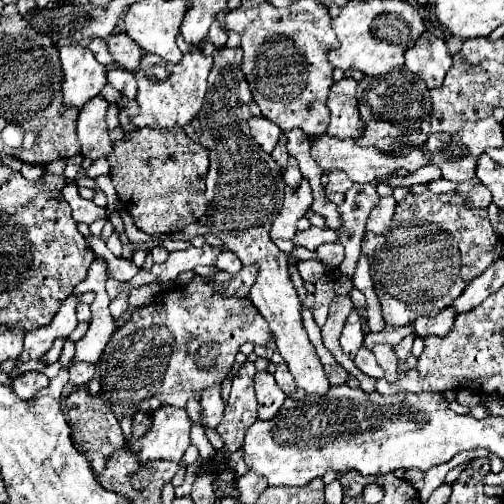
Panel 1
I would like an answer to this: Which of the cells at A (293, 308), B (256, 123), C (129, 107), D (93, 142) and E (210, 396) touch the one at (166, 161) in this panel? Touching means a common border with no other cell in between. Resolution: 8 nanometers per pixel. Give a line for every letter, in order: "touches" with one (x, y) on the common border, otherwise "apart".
A: touches (206, 175)
B: apart
C: touches (125, 130)
D: touches (111, 143)
E: apart

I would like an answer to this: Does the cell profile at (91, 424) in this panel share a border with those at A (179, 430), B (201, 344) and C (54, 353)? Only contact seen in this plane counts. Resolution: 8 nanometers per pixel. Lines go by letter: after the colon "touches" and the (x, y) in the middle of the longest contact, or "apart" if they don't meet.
A: touches (122, 431)
B: touches (109, 407)
C: apart

